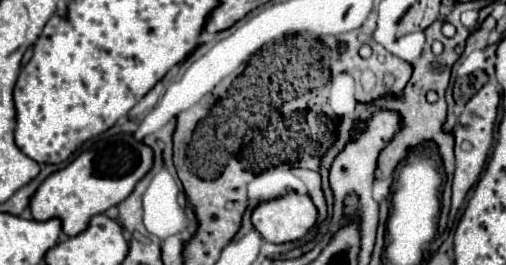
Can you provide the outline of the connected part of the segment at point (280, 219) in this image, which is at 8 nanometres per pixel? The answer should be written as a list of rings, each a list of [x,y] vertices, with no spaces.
[[[291,191],[283,197],[261,203],[253,211],[251,221],[265,241],[289,243],[303,239],[311,231],[317,221],[317,207],[311,203],[309,195]]]

